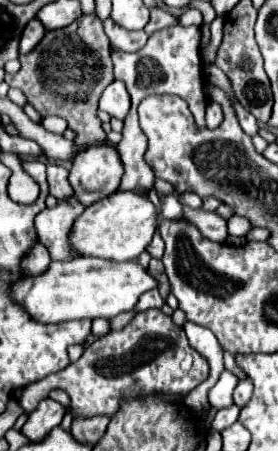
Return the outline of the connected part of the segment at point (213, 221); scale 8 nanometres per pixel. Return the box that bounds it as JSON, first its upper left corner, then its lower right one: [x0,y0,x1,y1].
[182,206,226,242]

